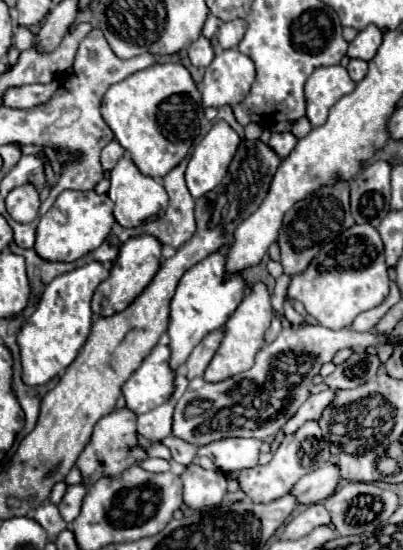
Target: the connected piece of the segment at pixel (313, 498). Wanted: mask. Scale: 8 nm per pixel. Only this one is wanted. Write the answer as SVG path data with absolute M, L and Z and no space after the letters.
M322 466L316 472L310 472L306 476L302 476L294 486L292 486L292 496L296 498L298 504L318 504L322 500L326 500L326 496L330 496L334 492L334 488L338 486L340 476L338 476L338 468L336 466Z

